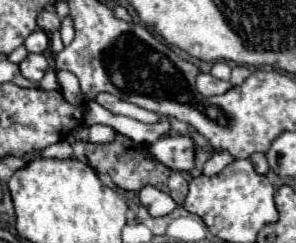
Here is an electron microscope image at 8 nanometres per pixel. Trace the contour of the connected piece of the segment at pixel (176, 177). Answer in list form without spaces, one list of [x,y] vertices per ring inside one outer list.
[[[116,132],[116,138],[114,138],[112,142],[106,142],[106,144],[86,142],[84,148],[86,148],[88,164],[90,164],[96,172],[110,176],[110,180],[112,180],[118,188],[122,188],[122,190],[140,190],[142,186],[150,184],[150,186],[156,186],[156,188],[160,188],[162,192],[166,192],[178,206],[184,204],[186,194],[188,194],[188,180],[186,180],[180,172],[174,172],[174,170],[166,168],[162,162],[154,160],[154,158],[150,156],[146,144],[138,144],[138,142],[130,140],[128,136]]]

